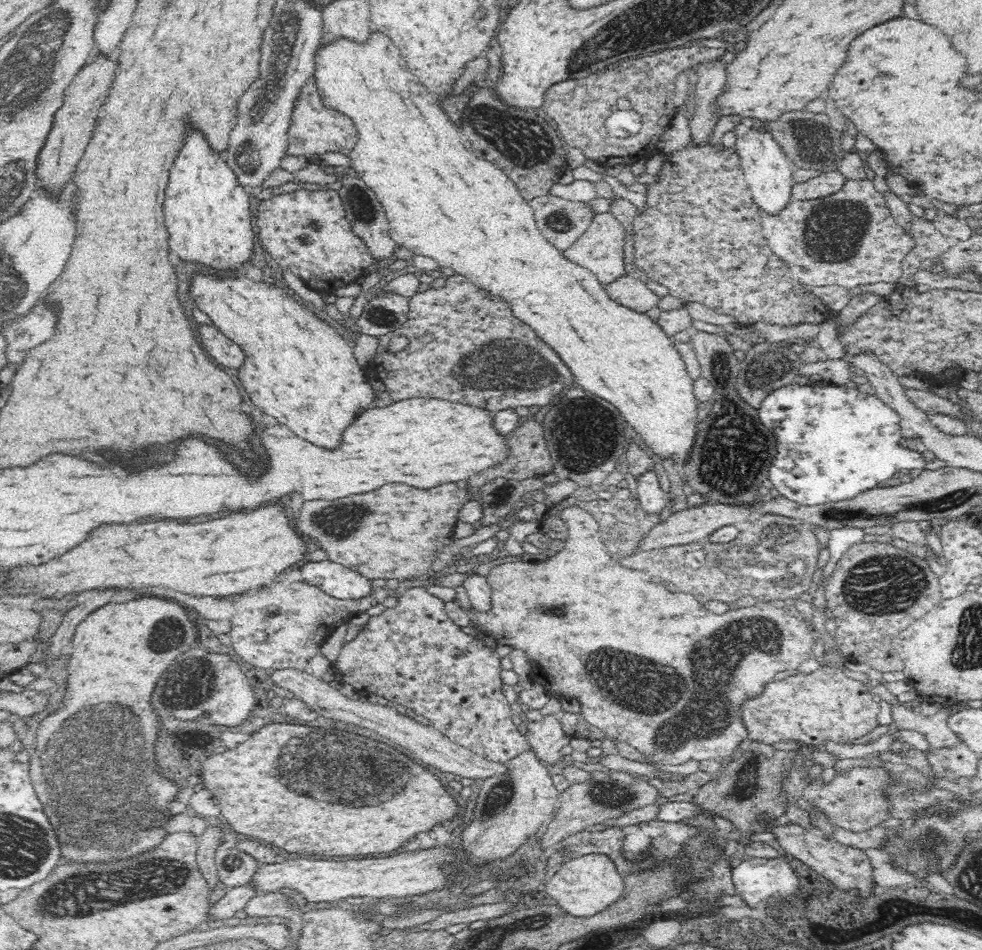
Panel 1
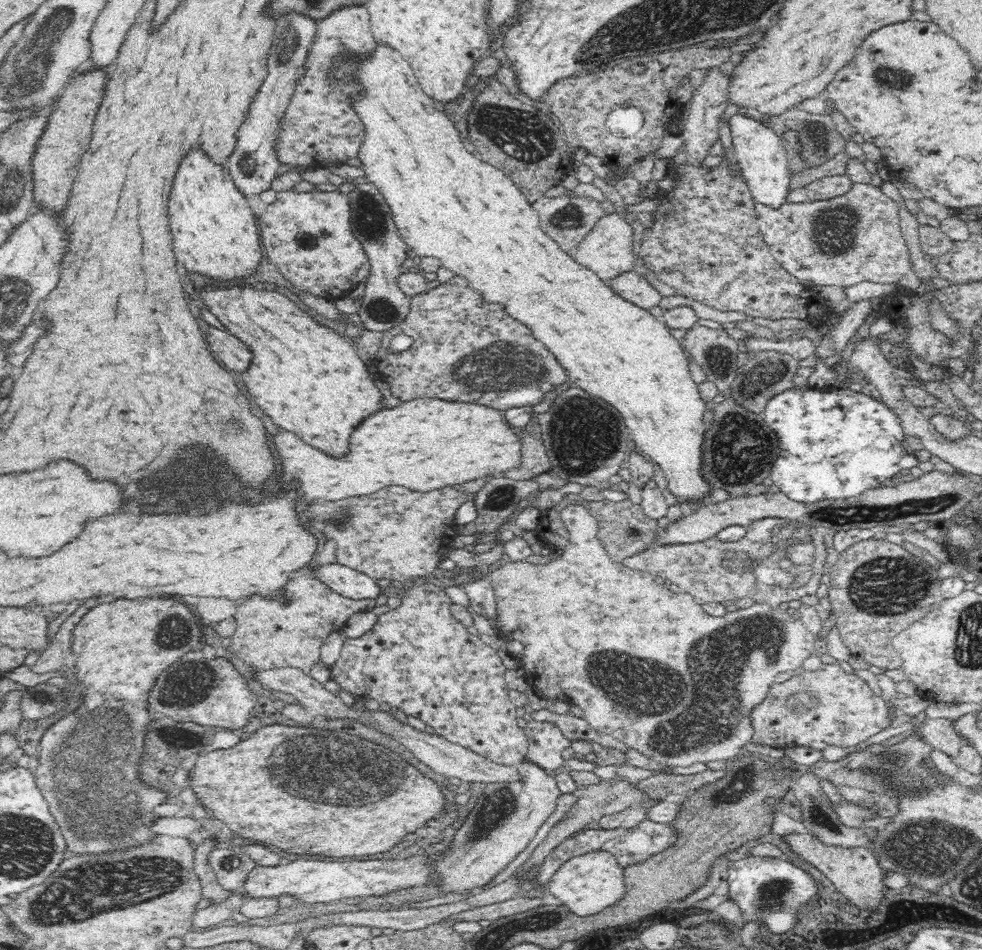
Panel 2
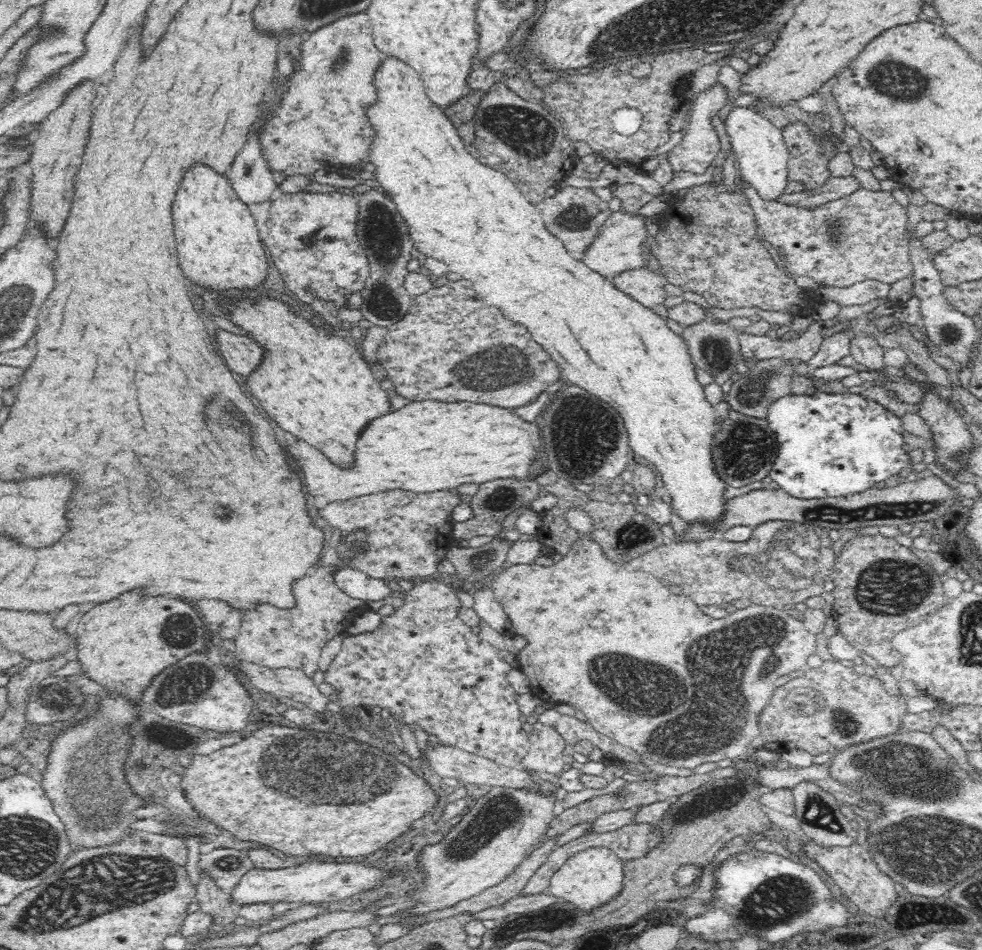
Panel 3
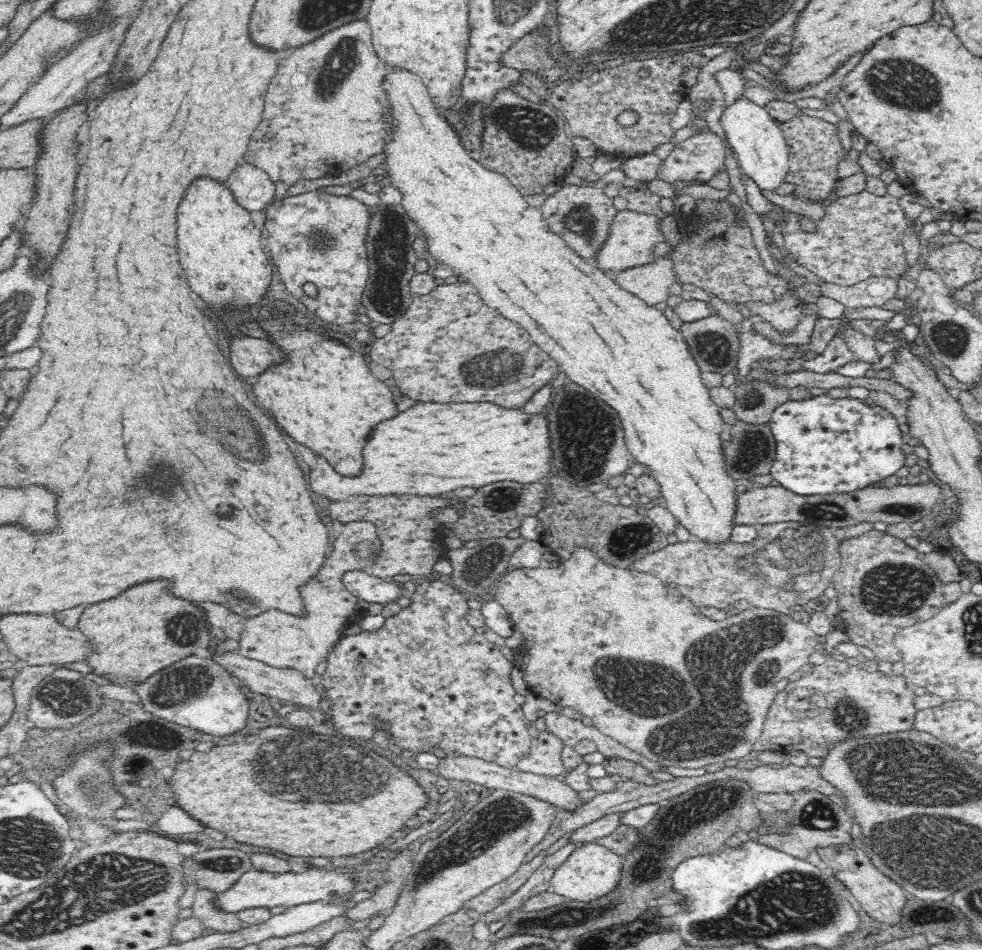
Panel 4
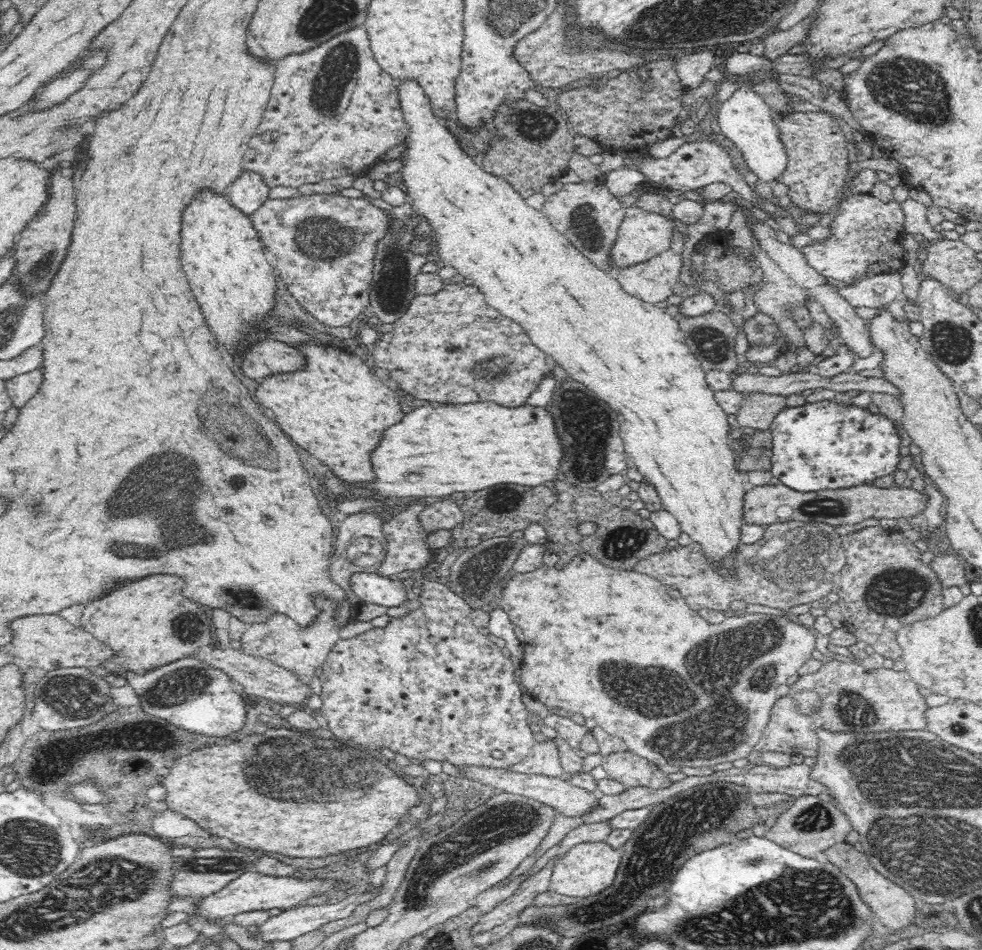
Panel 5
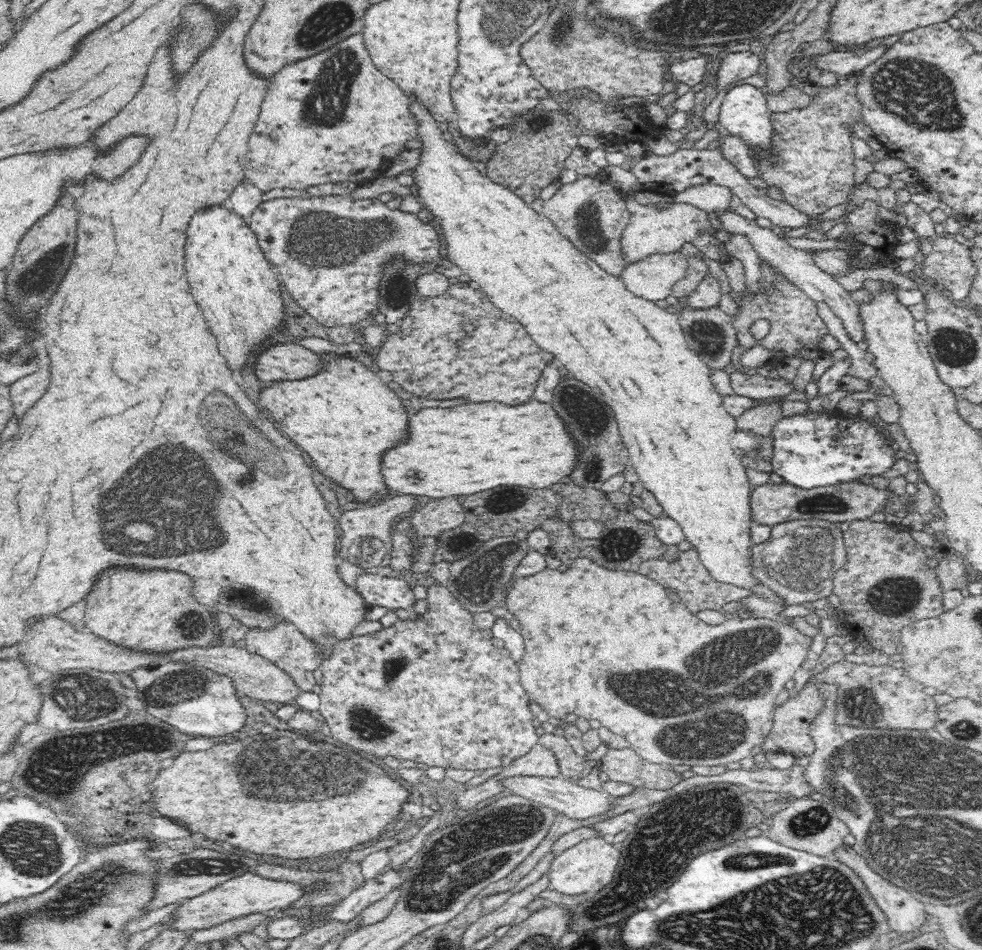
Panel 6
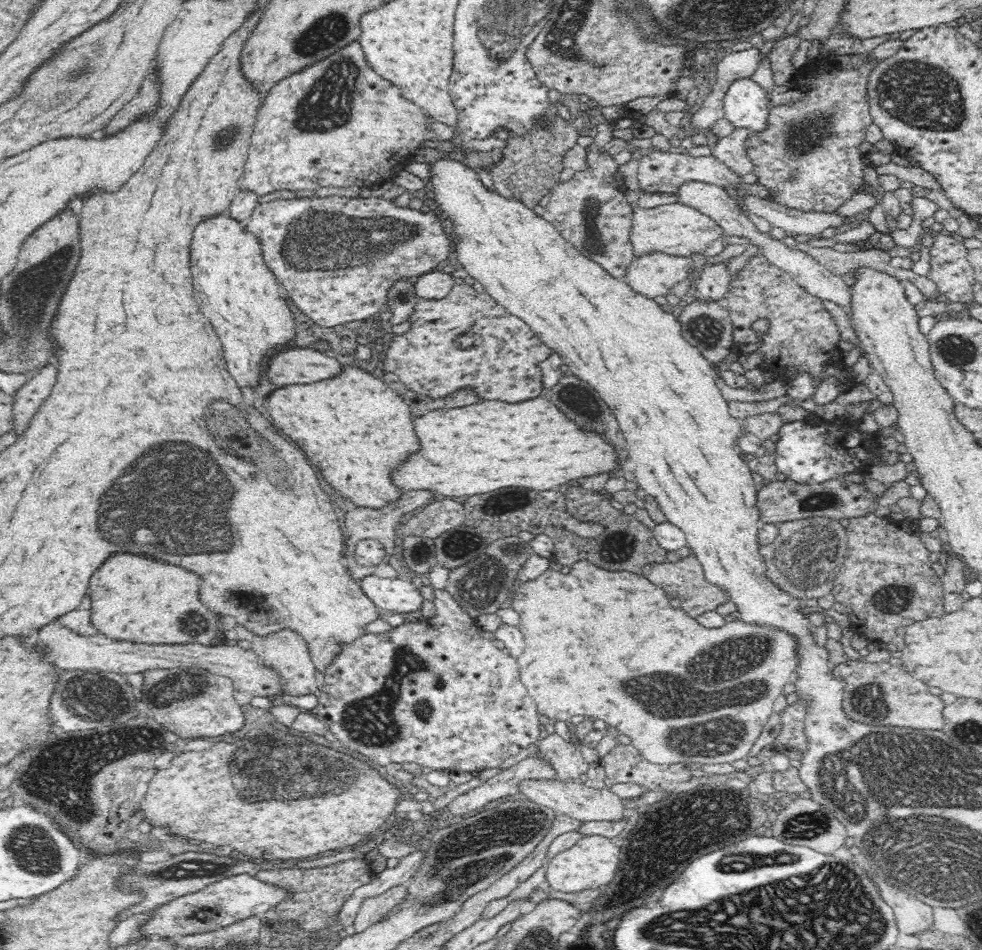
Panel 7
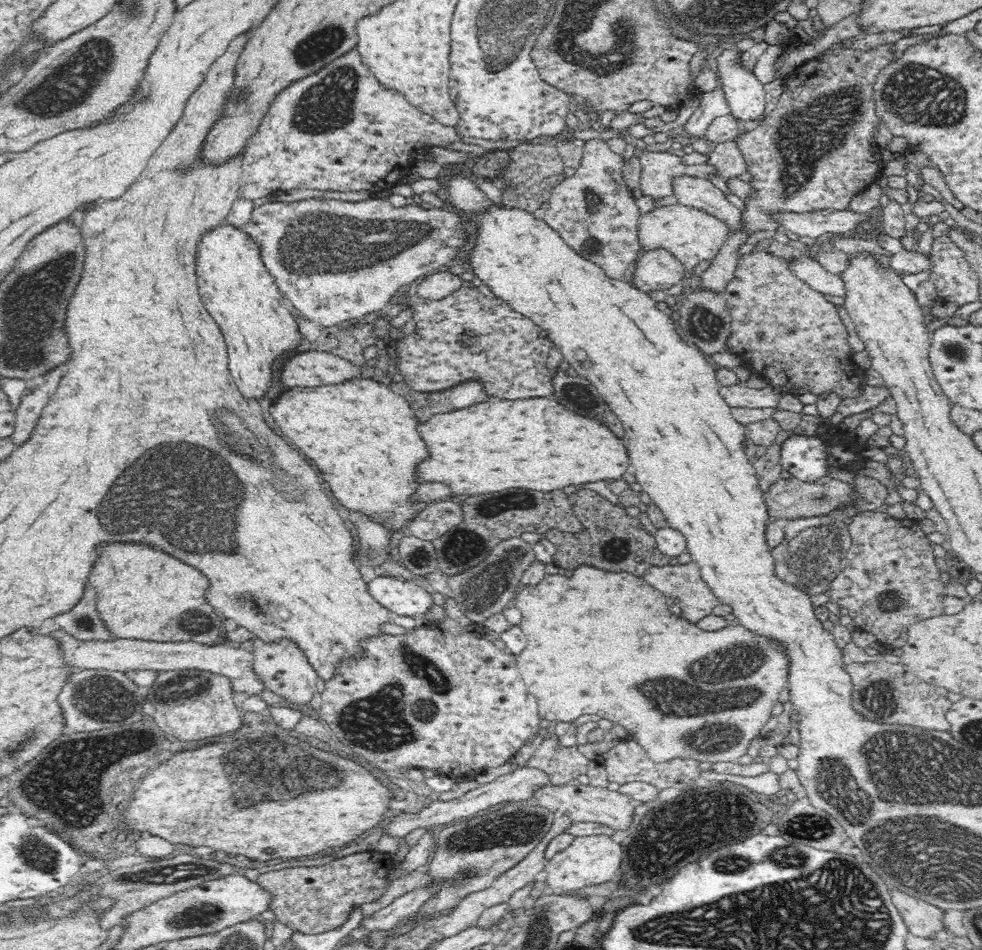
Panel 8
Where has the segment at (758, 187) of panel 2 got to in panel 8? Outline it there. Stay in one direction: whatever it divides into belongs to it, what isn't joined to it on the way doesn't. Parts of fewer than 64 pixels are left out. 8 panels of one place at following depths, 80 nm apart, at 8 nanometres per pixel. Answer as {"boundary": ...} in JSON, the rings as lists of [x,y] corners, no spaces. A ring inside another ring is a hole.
{"boundary":[[[725,50],[717,58],[719,84],[725,92],[730,108],[729,118],[740,124],[746,121],[758,121],[763,118],[766,108],[766,90],[752,70],[748,70],[738,61],[738,50]]]}

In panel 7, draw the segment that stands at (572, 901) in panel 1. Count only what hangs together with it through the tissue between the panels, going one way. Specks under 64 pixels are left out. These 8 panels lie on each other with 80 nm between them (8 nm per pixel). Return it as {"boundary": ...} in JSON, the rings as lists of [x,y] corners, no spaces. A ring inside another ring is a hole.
{"boundary":[[[598,835],[582,837],[572,848],[553,856],[548,862],[545,880],[554,890],[580,892],[604,888],[613,878],[620,862],[621,850],[609,838]]]}

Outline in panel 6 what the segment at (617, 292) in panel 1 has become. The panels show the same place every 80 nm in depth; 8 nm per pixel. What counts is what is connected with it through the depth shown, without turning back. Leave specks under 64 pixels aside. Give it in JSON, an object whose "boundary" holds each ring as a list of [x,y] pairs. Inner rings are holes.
{"boundary":[[[677,251],[628,263],[619,277],[630,293],[656,302],[672,294],[672,286],[684,278],[687,268],[688,257]]]}

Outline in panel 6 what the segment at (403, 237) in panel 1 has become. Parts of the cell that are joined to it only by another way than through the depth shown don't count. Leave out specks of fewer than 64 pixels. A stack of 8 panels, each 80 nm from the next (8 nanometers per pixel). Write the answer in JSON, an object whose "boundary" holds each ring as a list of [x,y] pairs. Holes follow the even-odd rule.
{"boundary":[[[410,100],[409,110],[412,117],[416,120],[418,126],[418,137],[416,140],[422,143],[420,148],[419,163],[412,168],[414,174],[413,192],[416,199],[422,203],[422,208],[426,208],[432,213],[434,217],[434,224],[437,226],[439,234],[444,237],[444,246],[447,247],[447,262],[456,265],[462,274],[466,274],[469,280],[478,284],[480,292],[488,298],[490,302],[498,308],[502,313],[514,316],[516,321],[526,326],[528,330],[528,337],[533,344],[552,355],[552,358],[558,361],[558,365],[564,366],[566,370],[572,370],[576,374],[576,380],[586,382],[588,386],[592,386],[594,390],[598,390],[604,398],[604,402],[612,404],[612,410],[616,414],[618,426],[620,426],[620,434],[622,434],[623,443],[628,448],[628,459],[632,462],[632,466],[638,474],[639,481],[646,490],[650,490],[654,494],[657,501],[661,504],[664,514],[670,518],[678,521],[682,527],[685,538],[690,542],[692,547],[699,552],[699,559],[707,569],[707,572],[712,575],[712,578],[728,585],[734,585],[739,588],[748,589],[752,591],[754,596],[746,598],[742,602],[748,608],[750,614],[745,617],[760,617],[770,618],[772,620],[780,621],[782,623],[789,623],[786,618],[780,617],[780,612],[785,609],[781,598],[776,593],[771,592],[766,585],[758,584],[758,579],[752,575],[752,559],[750,559],[750,526],[754,524],[752,517],[750,517],[750,486],[748,478],[744,473],[745,466],[740,462],[740,458],[734,454],[734,448],[730,446],[733,433],[738,429],[736,426],[736,419],[731,415],[722,404],[721,395],[715,390],[713,386],[712,370],[706,363],[698,356],[687,343],[686,335],[678,322],[678,313],[670,313],[666,309],[658,307],[655,302],[646,300],[645,298],[636,296],[626,287],[622,279],[617,276],[612,276],[606,272],[600,265],[596,264],[592,259],[587,258],[581,254],[578,249],[571,244],[569,240],[561,234],[561,232],[554,226],[551,220],[548,220],[541,212],[538,212],[525,201],[517,193],[510,191],[510,189],[492,181],[487,175],[480,174],[474,162],[468,160],[460,151],[454,142],[444,138],[444,130],[441,128],[441,123],[437,122],[430,111],[426,109],[426,105],[418,102],[418,100]]]}

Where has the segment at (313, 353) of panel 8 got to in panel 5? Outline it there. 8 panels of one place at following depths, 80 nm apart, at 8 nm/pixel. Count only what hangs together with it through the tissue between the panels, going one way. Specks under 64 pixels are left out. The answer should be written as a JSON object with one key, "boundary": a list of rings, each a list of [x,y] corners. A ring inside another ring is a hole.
{"boundary":[[[266,338],[244,350],[240,368],[248,378],[266,378],[270,374],[300,370],[304,366],[302,360],[304,355],[296,347]]]}

